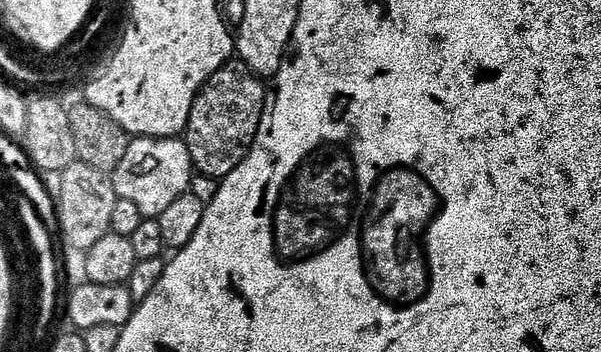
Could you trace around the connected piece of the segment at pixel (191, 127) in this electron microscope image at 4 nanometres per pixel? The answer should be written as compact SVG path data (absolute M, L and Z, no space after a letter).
M243 63L223 65L197 93L182 140L188 147L192 168L204 177L223 179L241 165L252 148L266 104L265 82Z

